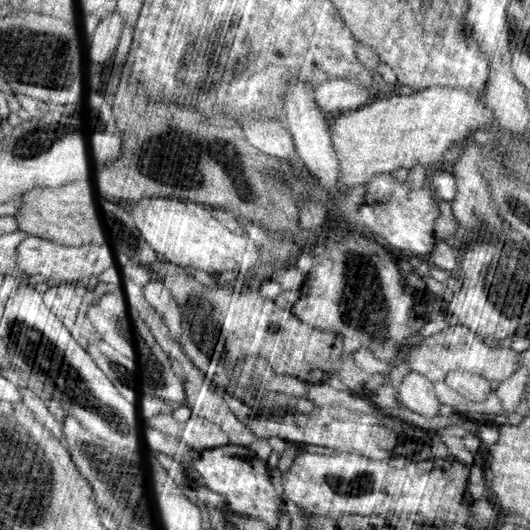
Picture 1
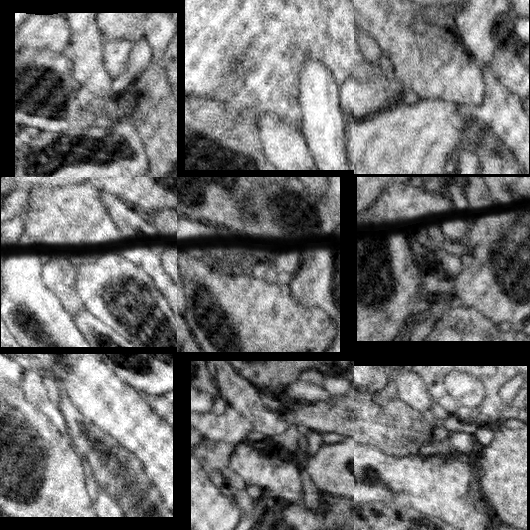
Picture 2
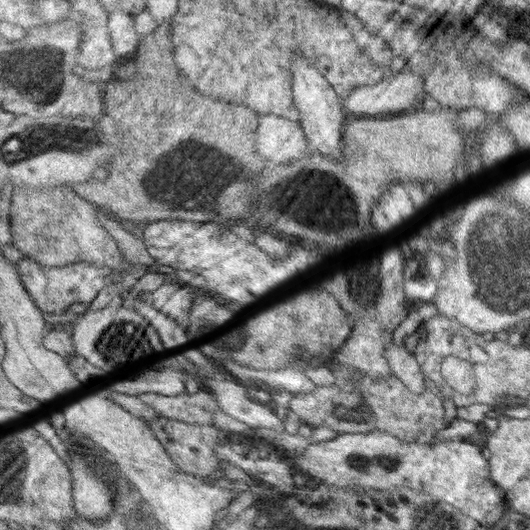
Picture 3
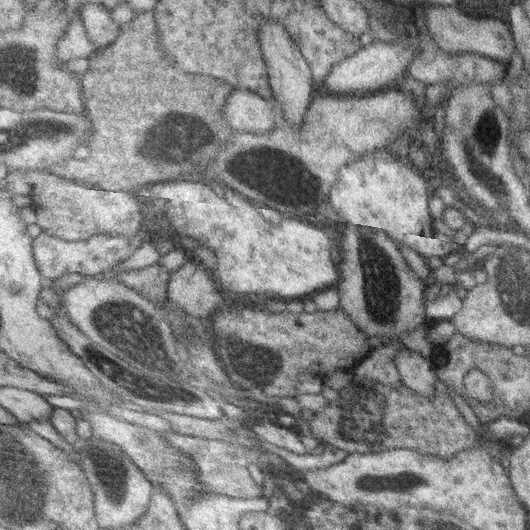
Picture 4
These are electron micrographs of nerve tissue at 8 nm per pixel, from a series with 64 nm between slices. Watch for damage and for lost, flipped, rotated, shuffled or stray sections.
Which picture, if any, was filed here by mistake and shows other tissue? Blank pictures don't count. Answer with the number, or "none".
none

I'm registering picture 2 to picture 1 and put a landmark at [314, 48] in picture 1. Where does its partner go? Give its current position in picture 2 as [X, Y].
[334, 42]

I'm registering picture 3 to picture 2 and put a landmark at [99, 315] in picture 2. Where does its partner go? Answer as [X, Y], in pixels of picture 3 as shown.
[99, 364]

